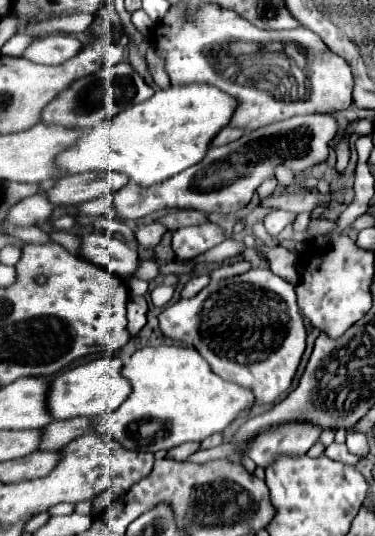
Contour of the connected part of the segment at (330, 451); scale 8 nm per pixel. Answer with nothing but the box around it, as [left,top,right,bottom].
[325,442,359,466]

